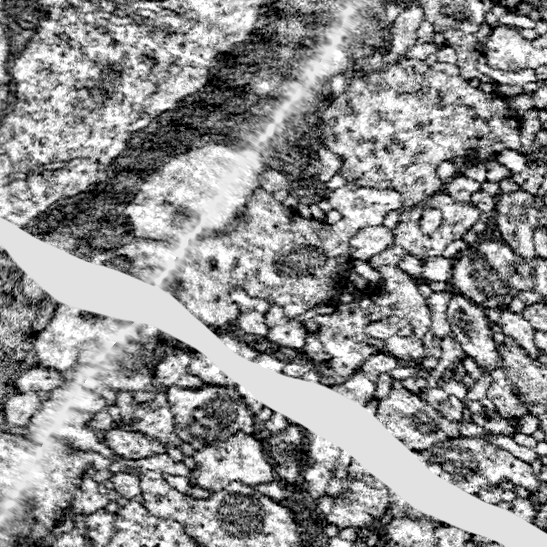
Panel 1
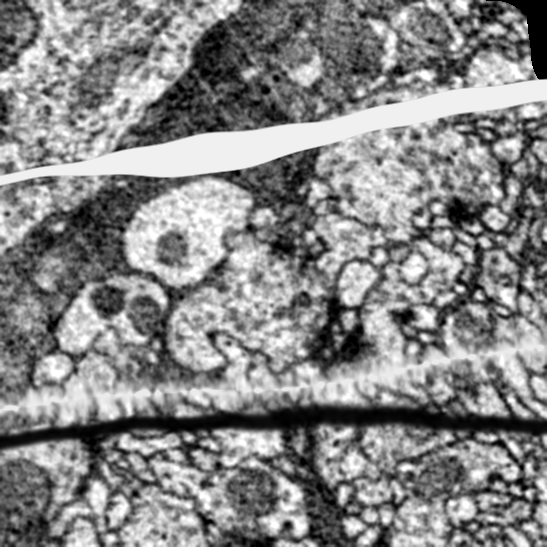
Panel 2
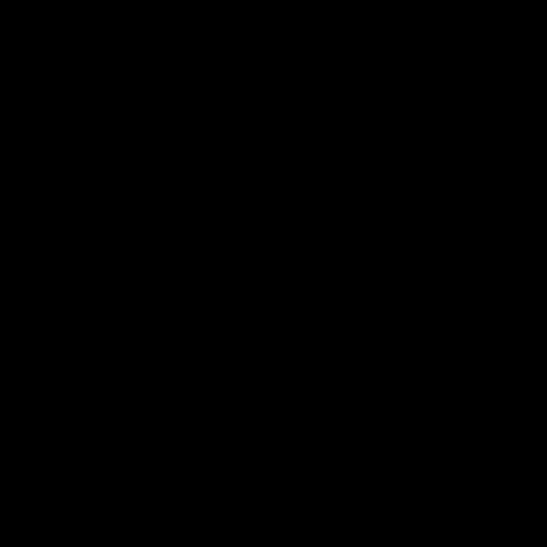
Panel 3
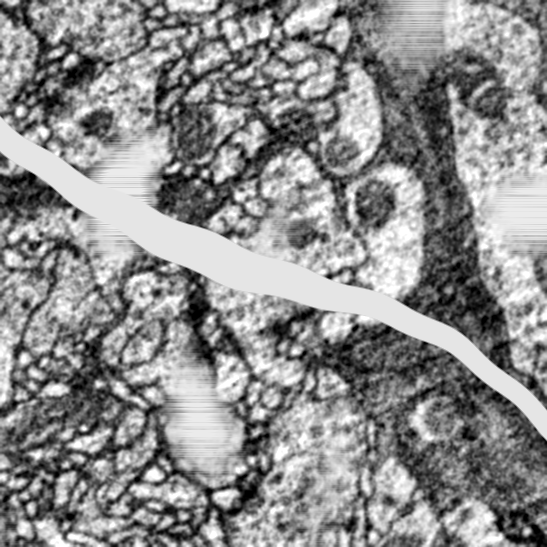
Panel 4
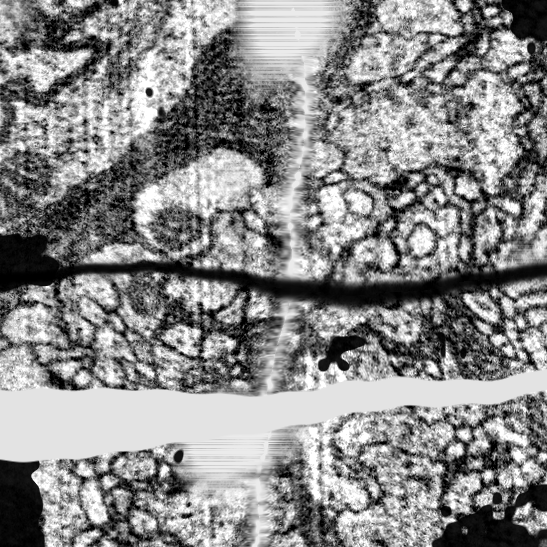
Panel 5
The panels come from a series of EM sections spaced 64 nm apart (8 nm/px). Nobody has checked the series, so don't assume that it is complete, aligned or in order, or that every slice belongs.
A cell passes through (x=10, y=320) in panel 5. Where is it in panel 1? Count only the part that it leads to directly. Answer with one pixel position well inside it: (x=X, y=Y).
(x=23, y=405)

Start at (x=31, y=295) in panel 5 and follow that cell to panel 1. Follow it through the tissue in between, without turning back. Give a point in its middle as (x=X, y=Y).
(x=41, y=379)

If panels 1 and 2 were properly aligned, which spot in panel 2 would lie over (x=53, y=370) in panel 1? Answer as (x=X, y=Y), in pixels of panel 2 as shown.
(x=69, y=360)

